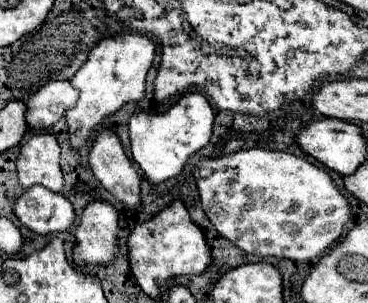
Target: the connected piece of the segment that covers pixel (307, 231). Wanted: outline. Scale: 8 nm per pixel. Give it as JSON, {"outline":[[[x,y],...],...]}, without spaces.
{"outline":[[[250,148],[234,154],[222,154],[218,158],[204,158],[198,165],[196,184],[202,208],[208,220],[216,226],[218,234],[244,252],[260,258],[276,256],[294,262],[308,262],[330,248],[330,244],[340,238],[344,224],[350,220],[348,202],[336,190],[330,176],[304,158],[286,152]]]}

